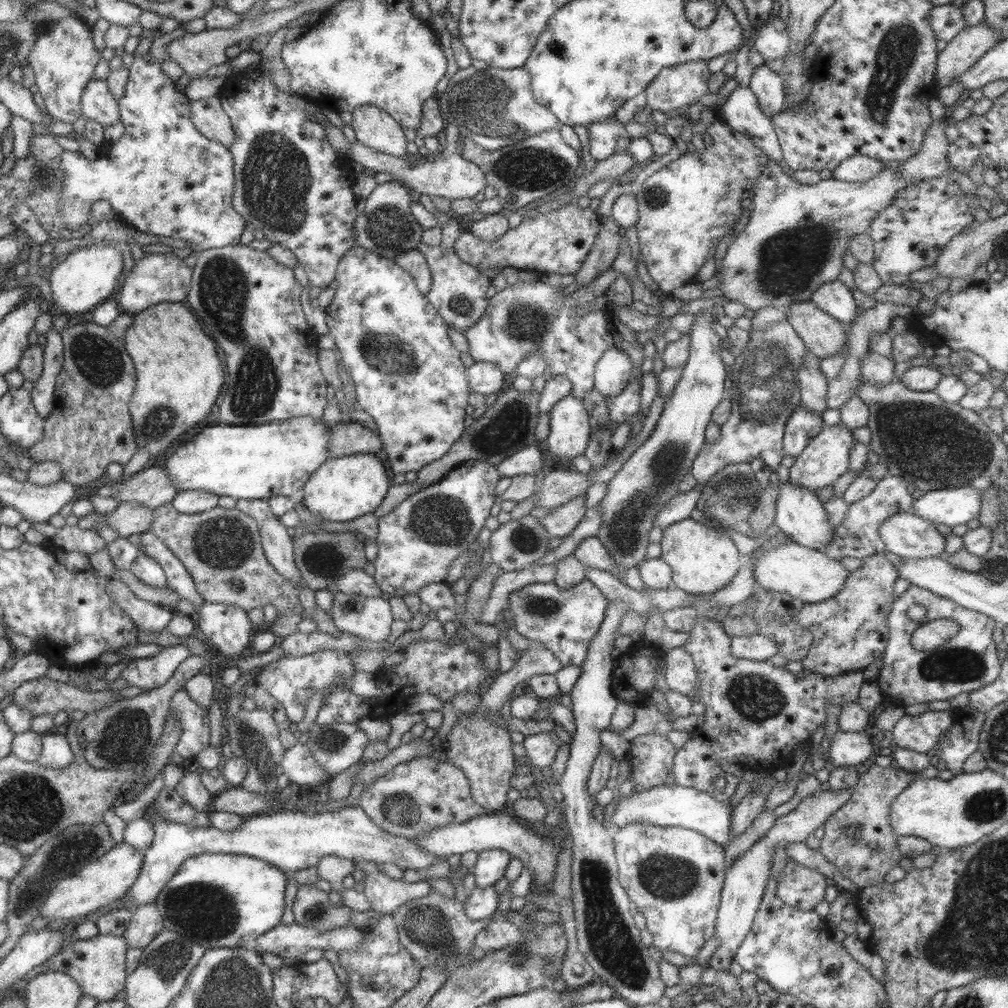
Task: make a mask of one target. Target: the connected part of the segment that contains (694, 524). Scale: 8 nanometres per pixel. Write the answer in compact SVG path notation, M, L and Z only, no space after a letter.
M691 517L668 524L662 529L660 559L671 569L672 586L689 594L711 594L723 588L737 574L742 557L727 533L716 531L718 523L707 520L700 523Z

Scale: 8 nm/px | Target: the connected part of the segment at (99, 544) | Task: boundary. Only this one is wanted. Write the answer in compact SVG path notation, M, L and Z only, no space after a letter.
M77 525L57 528L57 532L49 540L67 552L79 551L87 556L101 548L107 548L107 543L95 530L81 530Z

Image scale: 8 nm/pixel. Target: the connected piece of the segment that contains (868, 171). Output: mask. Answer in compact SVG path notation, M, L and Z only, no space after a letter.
M853 155L841 160L831 174L837 180L863 182L871 179L875 173L879 173L884 165L878 160L863 155Z

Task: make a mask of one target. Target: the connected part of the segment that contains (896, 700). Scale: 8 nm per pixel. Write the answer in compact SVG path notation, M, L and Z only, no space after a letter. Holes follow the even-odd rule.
M915 585L898 597L894 597L887 616L888 639L883 651L882 666L875 678L881 691L882 700L895 707L905 707L919 702L950 700L961 692L970 692L991 684L1000 673L1000 662L992 639L994 625L997 624L985 614L959 607L959 604L943 596L937 596ZM909 604L921 604L927 608L922 623L938 619L950 619L959 624L957 633L946 643L928 651L920 651L911 646L913 630L920 623L905 616Z

